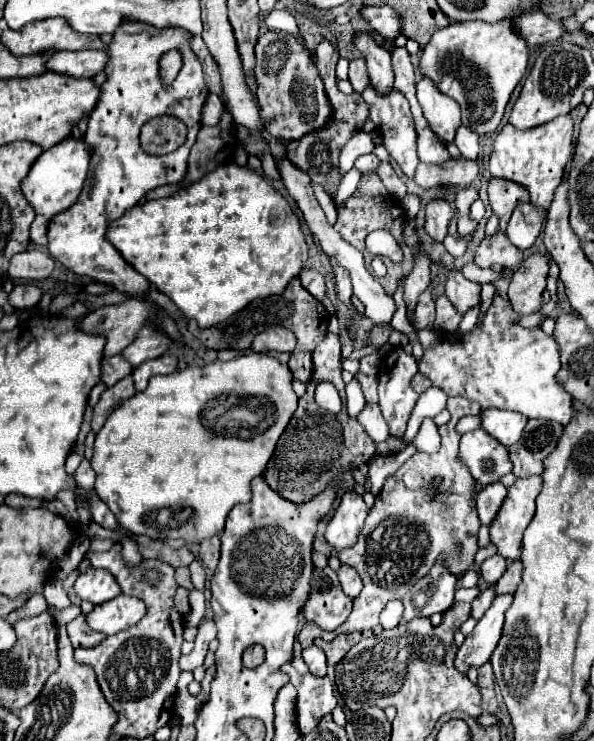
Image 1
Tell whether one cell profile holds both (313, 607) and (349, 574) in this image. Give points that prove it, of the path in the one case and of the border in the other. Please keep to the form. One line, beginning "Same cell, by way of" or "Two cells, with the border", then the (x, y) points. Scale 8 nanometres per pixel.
Two cells, with the border (337, 572), (344, 594), (353, 599)

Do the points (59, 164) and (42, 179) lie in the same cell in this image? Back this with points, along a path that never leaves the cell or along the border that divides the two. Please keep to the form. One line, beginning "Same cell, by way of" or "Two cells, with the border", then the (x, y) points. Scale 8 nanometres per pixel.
Same cell, by way of (50, 173)

